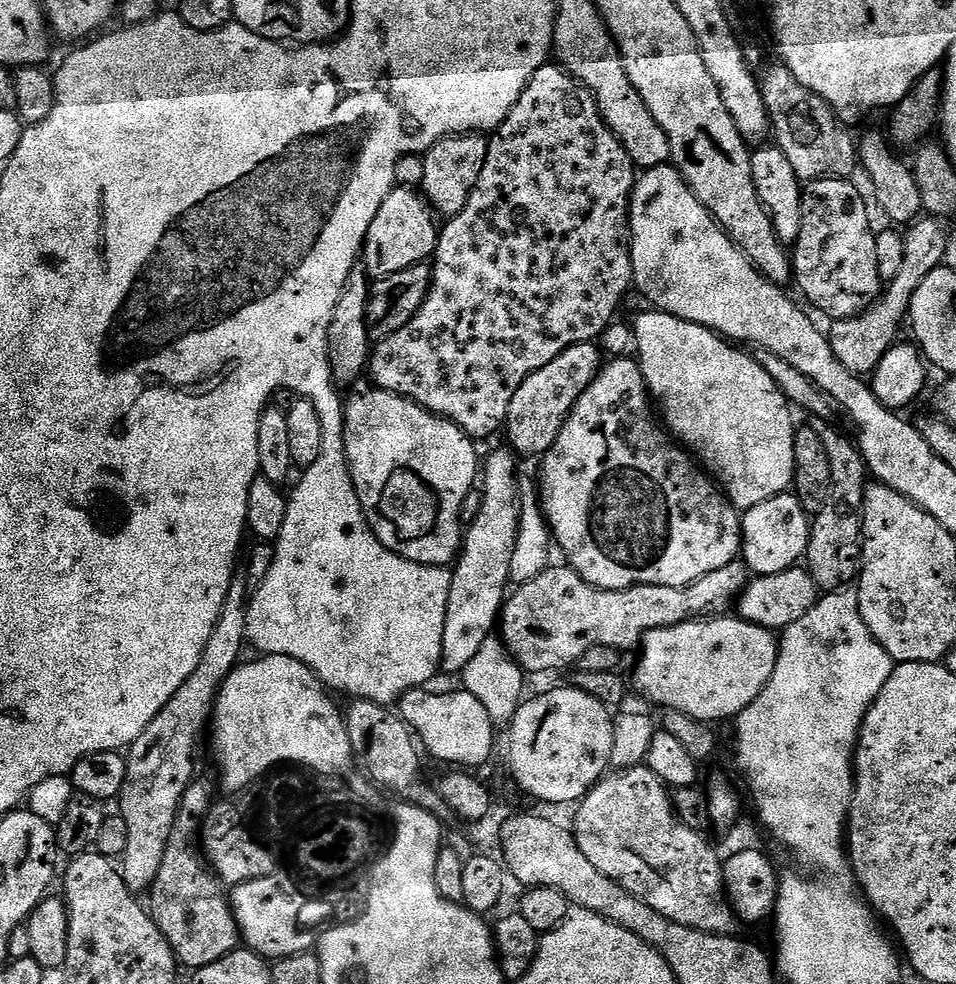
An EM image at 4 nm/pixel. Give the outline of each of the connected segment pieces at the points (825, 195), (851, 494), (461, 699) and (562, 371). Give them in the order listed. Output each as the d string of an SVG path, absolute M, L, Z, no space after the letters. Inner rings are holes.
M817 179L803 185L802 230L791 253L794 284L832 320L859 316L882 291L872 216L863 194L852 184L851 179Z
M822 416L811 417L810 427L822 438L826 446L826 458L830 458L830 494L820 512L811 517L808 530L808 550L806 553L806 570L812 575L817 589L834 592L838 588L851 585L857 579L862 567L862 537L864 535L864 494L870 480L868 465L859 447L851 439L848 440L836 428L828 425L829 421Z
M427 687L405 692L398 701L398 711L408 727L418 737L423 751L446 766L467 766L476 770L492 756L497 729L486 707L468 692L428 692ZM428 751L428 752L427 752ZM469 764L469 765L468 765Z
M595 343L572 344L554 362L546 362L542 370L534 370L522 386L518 386L518 394L514 394L514 402L510 402L510 410L506 421L507 443L517 457L543 457L549 452L572 412L572 407L578 402L580 395L588 389L590 382L602 367L600 352Z

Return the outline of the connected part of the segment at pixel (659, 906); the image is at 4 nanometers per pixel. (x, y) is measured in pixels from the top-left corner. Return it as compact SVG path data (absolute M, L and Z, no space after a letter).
M647 766L613 771L584 795L576 810L574 835L578 850L582 850L586 859L595 868L602 870L606 878L614 878L618 886L675 924L713 936L727 936L737 931L737 917L724 894L724 865L721 857L716 857L715 850L704 841L705 837L701 833L690 830L690 826L677 818L676 811L672 809L669 789L658 774Z

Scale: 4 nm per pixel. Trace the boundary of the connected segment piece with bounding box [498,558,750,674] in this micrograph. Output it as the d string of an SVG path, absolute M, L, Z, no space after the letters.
M737 558L732 563L714 570L693 584L684 588L674 586L654 586L653 584L635 584L632 588L623 588L620 592L602 590L588 584L573 568L550 566L538 578L520 584L517 592L507 597L498 621L498 636L503 641L508 655L515 660L525 673L552 672L555 668L564 668L567 664L575 665L590 650L590 646L610 646L627 650L643 641L644 636L655 628L669 628L682 624L689 618L700 618L705 614L724 614L737 603L744 591L750 573L743 559Z

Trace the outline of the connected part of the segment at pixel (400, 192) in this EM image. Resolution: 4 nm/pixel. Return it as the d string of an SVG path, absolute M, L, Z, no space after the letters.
M399 186L393 188L390 195L382 202L382 206L378 206L378 214L374 214L374 222L370 222L370 230L364 239L362 266L369 277L393 276L410 266L425 263L436 250L438 223L436 224L435 219L437 220L437 217L428 207L428 201L419 191Z

